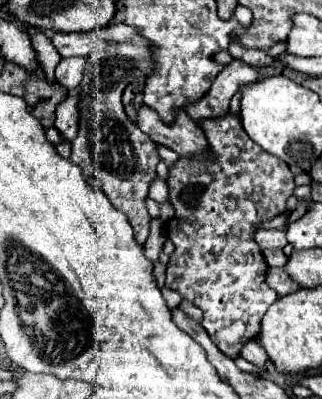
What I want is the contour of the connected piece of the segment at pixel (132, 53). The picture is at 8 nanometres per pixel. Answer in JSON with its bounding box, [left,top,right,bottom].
[71,35,159,245]

